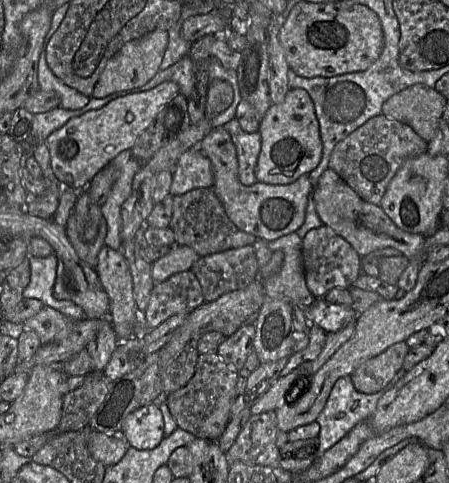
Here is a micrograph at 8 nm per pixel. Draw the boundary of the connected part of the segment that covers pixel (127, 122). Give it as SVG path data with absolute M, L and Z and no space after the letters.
M165 81L150 90L116 98L99 109L69 119L45 140L56 178L64 188L85 190L97 172L119 153L133 147L161 108L178 93L175 82Z

